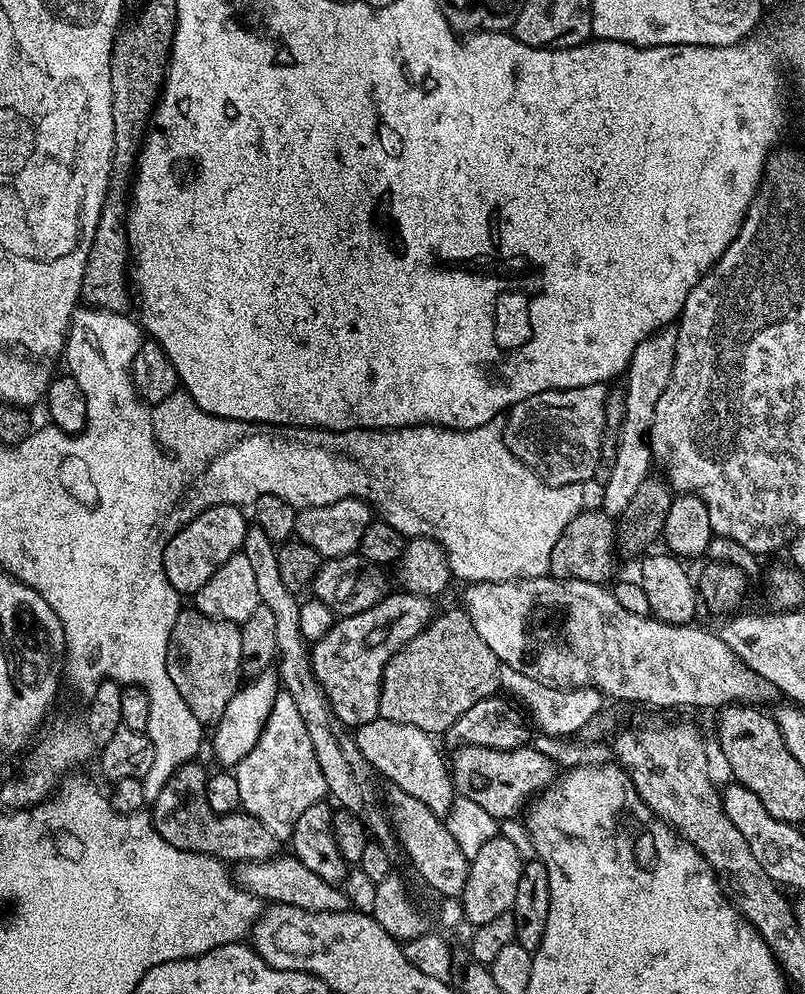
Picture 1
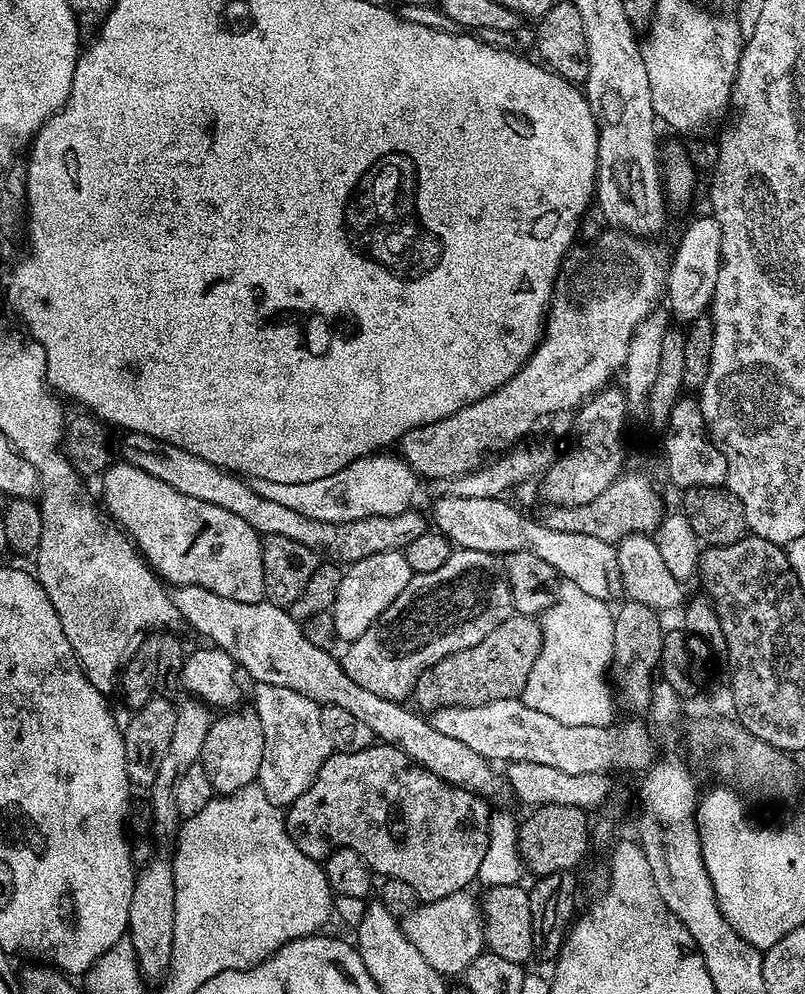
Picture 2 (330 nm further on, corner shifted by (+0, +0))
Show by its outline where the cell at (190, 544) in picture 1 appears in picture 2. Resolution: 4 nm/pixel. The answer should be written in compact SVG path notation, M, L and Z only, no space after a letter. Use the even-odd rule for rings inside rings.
M109 463L100 482L107 515L127 533L148 567L161 581L172 586L205 587L224 598L232 598L234 602L258 603L265 599L262 574L264 546L260 533L250 526L250 522L242 522L238 514L230 514L230 510L222 510L222 506L190 498L187 494L178 494L174 486L166 486L166 482L146 474L146 470L138 470L138 466L133 464Z

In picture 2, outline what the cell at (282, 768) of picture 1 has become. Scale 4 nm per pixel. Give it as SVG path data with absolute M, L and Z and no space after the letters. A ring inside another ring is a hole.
M257 683L253 688L250 704L256 709L258 718L262 722L262 734L264 735L262 766L258 783L271 804L287 806L293 804L302 794L306 794L306 790L310 790L318 770L322 770L326 758L332 755L334 749L330 738L326 738L326 729L322 727L321 705L311 701L310 698L303 697L295 690L288 690L281 686Z

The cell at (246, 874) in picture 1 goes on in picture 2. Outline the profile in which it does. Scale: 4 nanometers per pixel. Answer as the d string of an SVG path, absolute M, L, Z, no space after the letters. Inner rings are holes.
M471 891L455 892L446 898L438 898L437 900L429 900L421 903L411 914L403 917L402 927L406 938L410 938L410 942L414 942L414 946L418 946L418 950L422 954L422 958L426 958L426 962L430 962L430 966L434 966L434 970L445 978L451 976L459 977L469 966L470 962L474 962L474 958L478 958L480 953L485 951L484 943L484 918L482 915L481 905L471 896Z

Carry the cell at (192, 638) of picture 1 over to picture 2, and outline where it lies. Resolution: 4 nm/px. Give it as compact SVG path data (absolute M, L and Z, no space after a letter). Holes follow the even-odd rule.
M244 707L217 715L211 721L206 733L206 742L202 745L199 763L204 765L206 778L210 778L212 783L213 793L221 796L229 796L231 792L242 790L247 784L253 783L260 774L264 745L262 722L255 708ZM240 710L241 712L236 712Z

